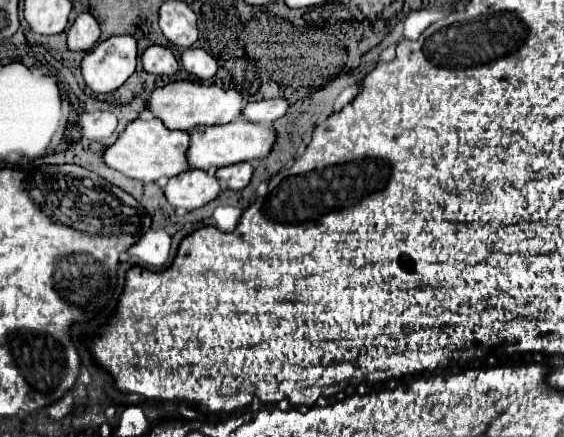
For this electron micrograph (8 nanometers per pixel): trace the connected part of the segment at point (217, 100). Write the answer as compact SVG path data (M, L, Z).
M169 82L161 88L153 88L151 96L145 102L147 110L153 112L167 128L171 130L191 130L195 126L215 126L229 124L241 118L243 98L235 90L223 90L215 84L195 84L195 82Z

